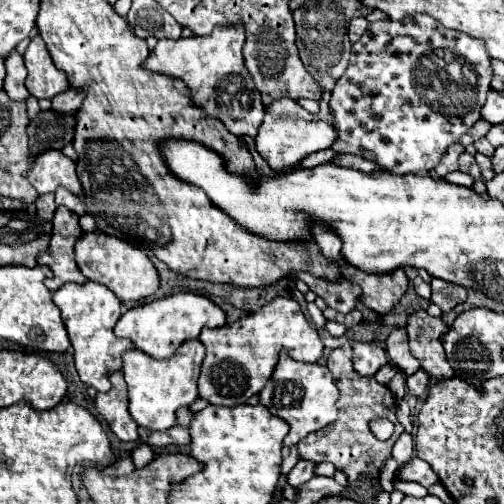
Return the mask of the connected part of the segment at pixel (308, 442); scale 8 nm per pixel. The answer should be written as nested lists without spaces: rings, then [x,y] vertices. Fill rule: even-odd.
[[[342,346],[332,350],[330,354],[330,362],[328,370],[332,372],[332,376],[336,378],[336,386],[340,390],[340,398],[336,402],[338,408],[338,418],[334,424],[326,426],[324,430],[312,432],[310,436],[302,438],[296,448],[298,448],[298,456],[302,460],[320,464],[320,462],[332,462],[336,466],[336,470],[342,470],[348,478],[348,484],[354,488],[360,482],[360,476],[368,476],[374,482],[378,482],[380,472],[386,464],[388,458],[392,458],[392,446],[398,440],[398,436],[404,432],[404,428],[400,426],[400,422],[396,420],[396,398],[390,394],[390,390],[382,384],[378,384],[374,378],[360,378],[354,368],[352,368],[352,348],[350,346]],[[372,418],[386,418],[394,424],[394,434],[386,440],[380,442],[372,436],[368,422]]]

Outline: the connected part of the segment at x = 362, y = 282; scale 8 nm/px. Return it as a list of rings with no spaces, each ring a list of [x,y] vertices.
[[[340,262],[340,272],[346,280],[362,288],[362,304],[376,314],[392,312],[394,304],[398,304],[408,290],[408,278],[404,270],[394,270],[392,274],[368,274],[346,262]]]

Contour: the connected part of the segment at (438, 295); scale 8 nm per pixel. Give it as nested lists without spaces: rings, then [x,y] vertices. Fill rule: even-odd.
[[[432,278],[432,302],[440,306],[442,312],[450,312],[454,306],[462,304],[466,298],[466,288],[440,278]]]

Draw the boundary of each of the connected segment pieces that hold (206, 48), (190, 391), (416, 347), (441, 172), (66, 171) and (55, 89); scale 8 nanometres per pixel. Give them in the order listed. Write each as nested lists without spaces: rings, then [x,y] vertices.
[[[242,24],[216,26],[214,32],[210,32],[208,36],[158,40],[156,48],[144,62],[144,68],[184,80],[192,94],[192,100],[202,110],[216,114],[232,134],[254,138],[264,118],[264,104],[244,64],[244,56],[242,56],[244,42],[246,42],[246,34]]]
[[[186,340],[176,352],[172,358],[166,358],[166,360],[156,360],[140,350],[128,350],[124,352],[124,378],[126,378],[126,384],[128,384],[128,412],[130,416],[134,418],[134,422],[142,428],[148,428],[148,430],[168,430],[176,424],[176,410],[180,406],[190,406],[196,398],[198,398],[198,390],[196,390],[196,382],[192,382],[194,378],[194,370],[200,370],[202,366],[202,360],[204,360],[204,346],[200,344],[200,340]]]
[[[418,310],[410,316],[406,330],[410,350],[418,358],[422,370],[436,380],[452,378],[454,370],[446,362],[446,354],[440,342],[440,332],[448,332],[448,326],[442,322],[442,318],[432,318],[428,312]]]
[[[458,142],[452,144],[452,146],[448,146],[448,150],[444,152],[441,162],[435,168],[437,176],[442,178],[446,174],[458,170],[458,156],[460,156],[462,152],[464,152],[464,146],[458,144]]]
[[[48,150],[48,154],[34,158],[32,168],[28,170],[28,180],[38,194],[54,192],[58,186],[64,186],[72,194],[82,192],[76,176],[76,164],[58,150]]]
[[[34,36],[28,50],[24,52],[24,62],[28,68],[26,88],[36,98],[54,98],[56,94],[70,88],[70,82],[62,70],[52,62],[52,56],[40,36]]]

